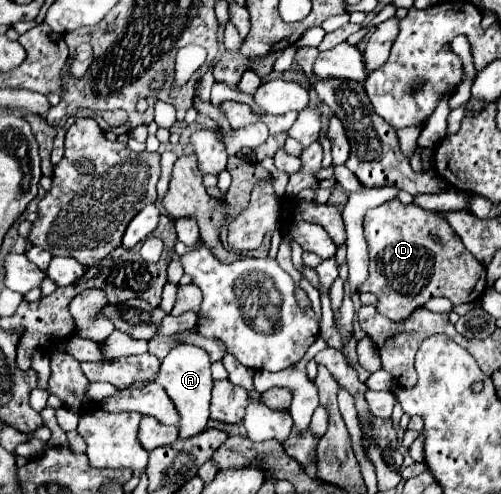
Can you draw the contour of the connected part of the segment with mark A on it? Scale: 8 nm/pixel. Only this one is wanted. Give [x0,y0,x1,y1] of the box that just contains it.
[157,345,211,439]

